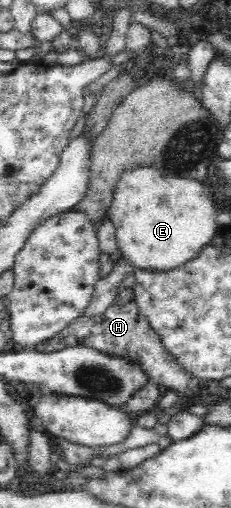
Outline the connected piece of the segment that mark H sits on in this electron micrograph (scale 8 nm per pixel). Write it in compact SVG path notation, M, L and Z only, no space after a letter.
M134 274L127 276L123 283L119 286L118 296L114 303L106 308L102 314L98 316L76 317L74 322L63 328L58 334L50 337L36 346L28 347L34 351L42 351L42 353L58 352L64 347L94 347L96 351L100 351L102 355L108 357L126 358L149 376L149 380L156 385L164 386L169 390L176 390L181 397L196 397L200 395L200 390L204 388L202 383L198 383L196 379L192 379L188 373L184 373L176 359L172 359L172 355L167 353L164 346L160 342L160 337L152 330L148 319L139 311L135 302L133 286L135 285Z

